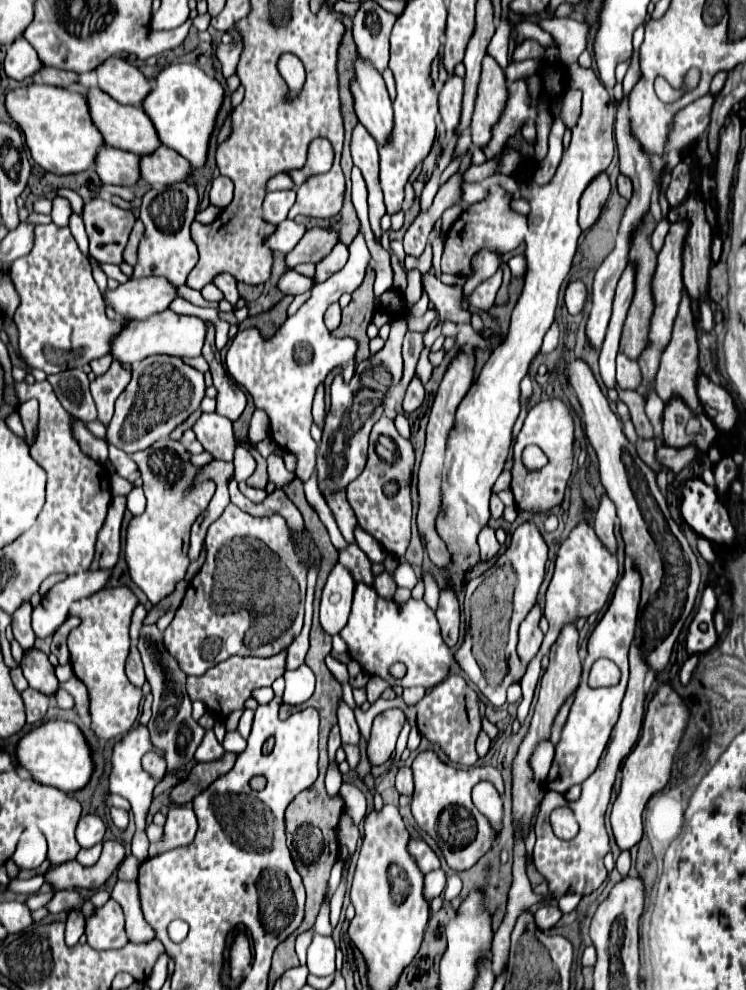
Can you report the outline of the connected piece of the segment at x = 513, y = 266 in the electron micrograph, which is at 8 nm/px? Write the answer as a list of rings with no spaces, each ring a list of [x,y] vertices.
[[[516,255],[516,257],[508,259],[508,267],[510,267],[512,275],[522,277],[522,275],[524,275],[524,271],[526,271],[526,259],[524,259],[524,255]]]

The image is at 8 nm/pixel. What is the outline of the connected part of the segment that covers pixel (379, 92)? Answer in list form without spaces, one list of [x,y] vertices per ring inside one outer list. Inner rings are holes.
[[[360,55],[356,77],[352,81],[352,95],[358,121],[368,129],[376,143],[388,145],[394,129],[392,101],[388,97],[382,75],[376,73],[372,65],[368,65],[368,61],[364,61]]]

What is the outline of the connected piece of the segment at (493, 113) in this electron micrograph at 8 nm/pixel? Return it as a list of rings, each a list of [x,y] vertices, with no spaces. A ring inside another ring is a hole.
[[[484,57],[482,61],[482,79],[478,85],[476,109],[472,115],[472,141],[476,147],[484,149],[492,139],[492,129],[500,121],[508,101],[508,83],[504,69],[492,59]]]

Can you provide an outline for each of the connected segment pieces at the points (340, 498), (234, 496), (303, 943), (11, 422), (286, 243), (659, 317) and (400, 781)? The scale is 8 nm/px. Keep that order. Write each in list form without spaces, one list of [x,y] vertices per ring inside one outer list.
[[[340,489],[336,493],[326,493],[326,503],[332,507],[332,513],[336,517],[336,523],[340,527],[344,539],[348,543],[354,543],[354,529],[358,527],[358,521],[356,521],[352,507],[348,505],[346,489]]]
[[[232,479],[232,481],[230,481],[230,499],[232,499],[232,503],[234,503],[236,507],[240,507],[242,511],[246,511],[246,513],[250,513],[250,515],[254,515],[254,517],[270,517],[270,515],[276,515],[276,513],[278,513],[278,515],[282,515],[282,517],[288,521],[288,525],[292,525],[294,529],[302,529],[302,527],[304,527],[302,513],[298,511],[298,507],[290,501],[290,497],[288,497],[282,489],[272,491],[262,503],[252,503],[250,499],[246,499],[246,497],[240,493],[236,481]]]
[[[308,929],[306,933],[300,933],[296,937],[296,953],[300,957],[300,963],[306,963],[306,949],[312,943],[312,937],[314,937],[314,929]]]
[[[14,412],[6,417],[6,425],[12,429],[14,434],[20,434],[19,437],[25,439],[24,427],[20,415],[17,412]]]
[[[286,219],[276,227],[276,233],[268,239],[268,247],[274,251],[290,253],[296,247],[296,243],[304,237],[304,233],[306,233],[304,225]]]
[[[678,221],[678,223],[670,225],[670,231],[666,235],[666,243],[664,243],[662,251],[658,253],[658,269],[656,269],[654,279],[652,279],[652,293],[656,297],[656,309],[654,309],[654,317],[652,317],[652,325],[650,325],[650,345],[638,359],[638,365],[642,369],[642,377],[644,377],[642,387],[640,387],[642,395],[646,395],[648,383],[656,377],[656,369],[658,369],[658,363],[660,363],[660,353],[670,341],[672,325],[674,325],[674,319],[676,319],[676,313],[678,313],[678,305],[682,301],[682,289],[684,289],[682,253],[684,253],[686,235],[688,235],[688,221]]]
[[[402,765],[395,778],[395,788],[400,795],[412,795],[414,793],[414,781],[412,781],[412,769]]]

